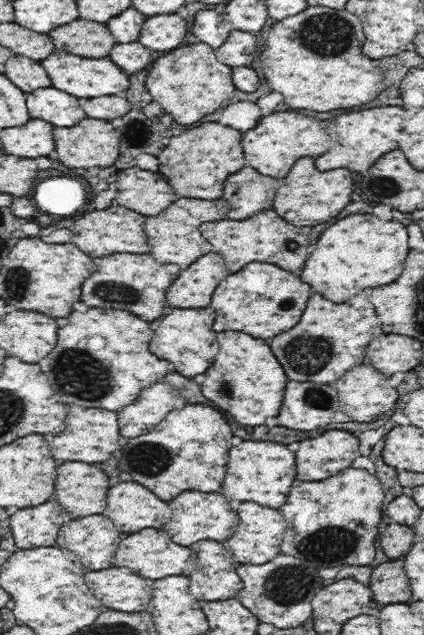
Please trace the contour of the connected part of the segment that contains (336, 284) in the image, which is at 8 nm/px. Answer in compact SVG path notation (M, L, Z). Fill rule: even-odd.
M352 214L322 232L316 250L304 266L302 280L330 302L342 304L362 288L394 282L404 270L408 250L408 232L400 222L382 222L372 214Z

